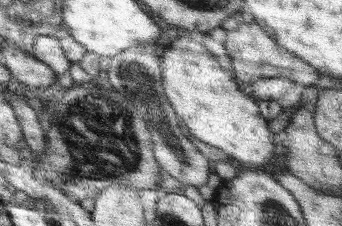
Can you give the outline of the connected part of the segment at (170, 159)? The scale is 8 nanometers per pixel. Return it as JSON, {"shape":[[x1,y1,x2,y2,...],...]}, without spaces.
{"shape":[[138,45,128,47,121,53,109,57,111,61,107,67,108,79,110,84,122,93,124,100,131,101,140,111,141,119,145,121,151,133,153,155,162,169,181,184,199,189,208,183,213,164,196,149,188,139,186,131,179,127,179,118,164,94,160,57,151,51,149,46]]}

